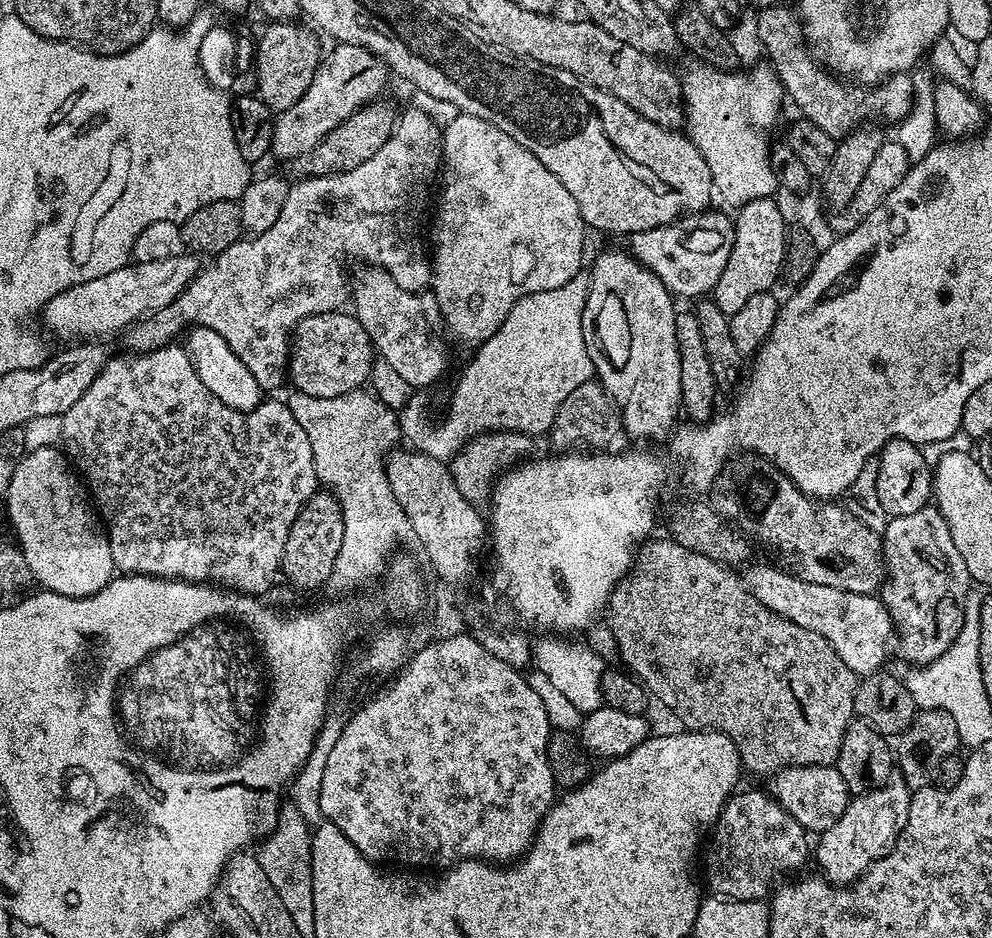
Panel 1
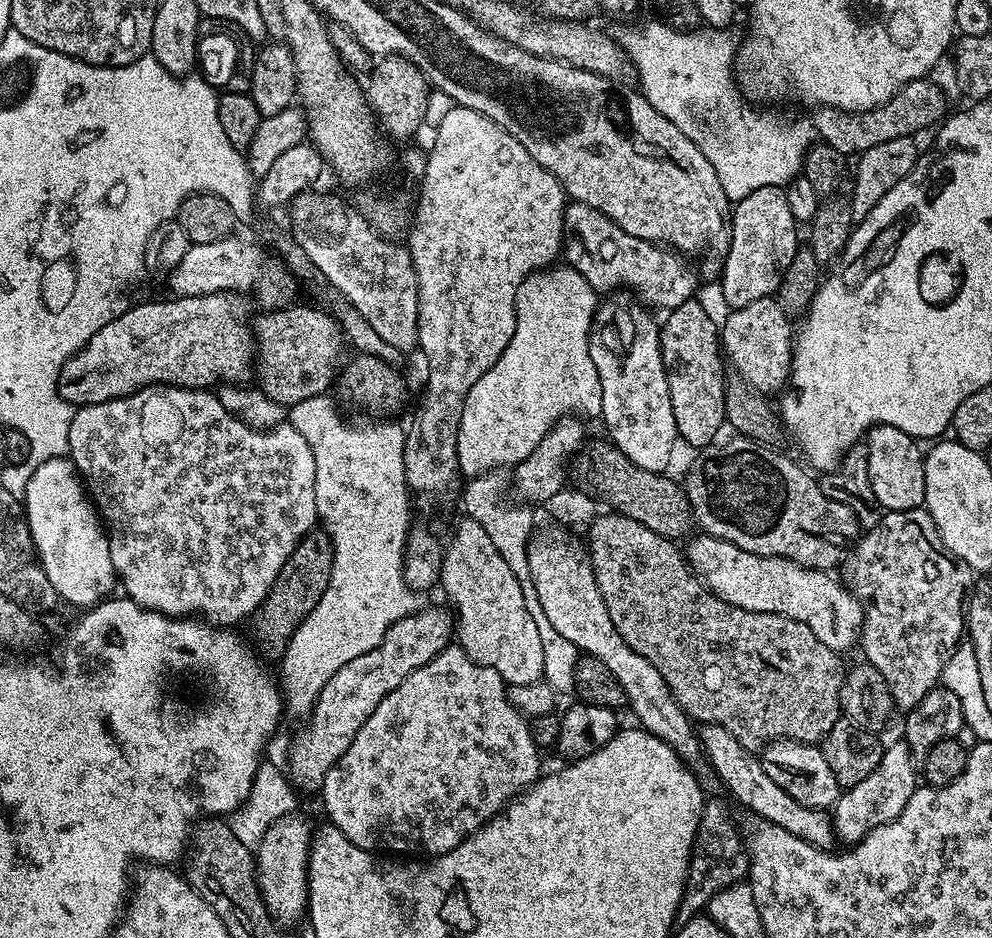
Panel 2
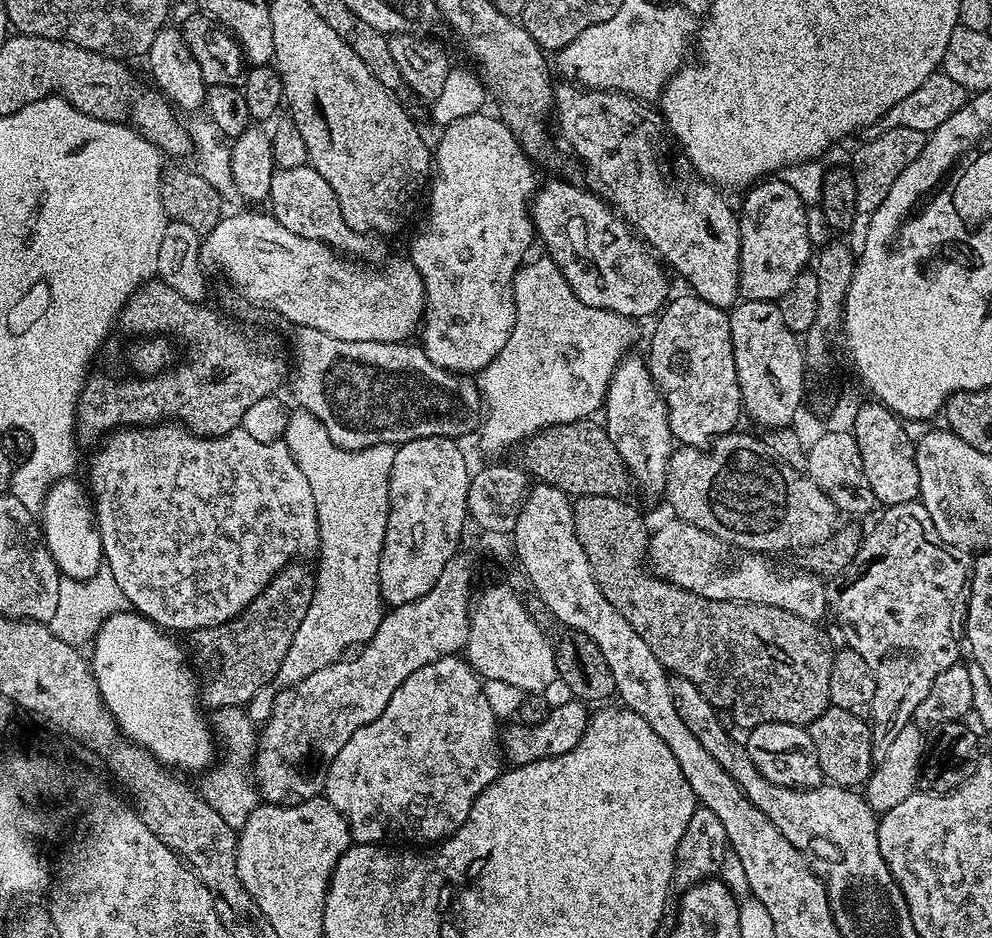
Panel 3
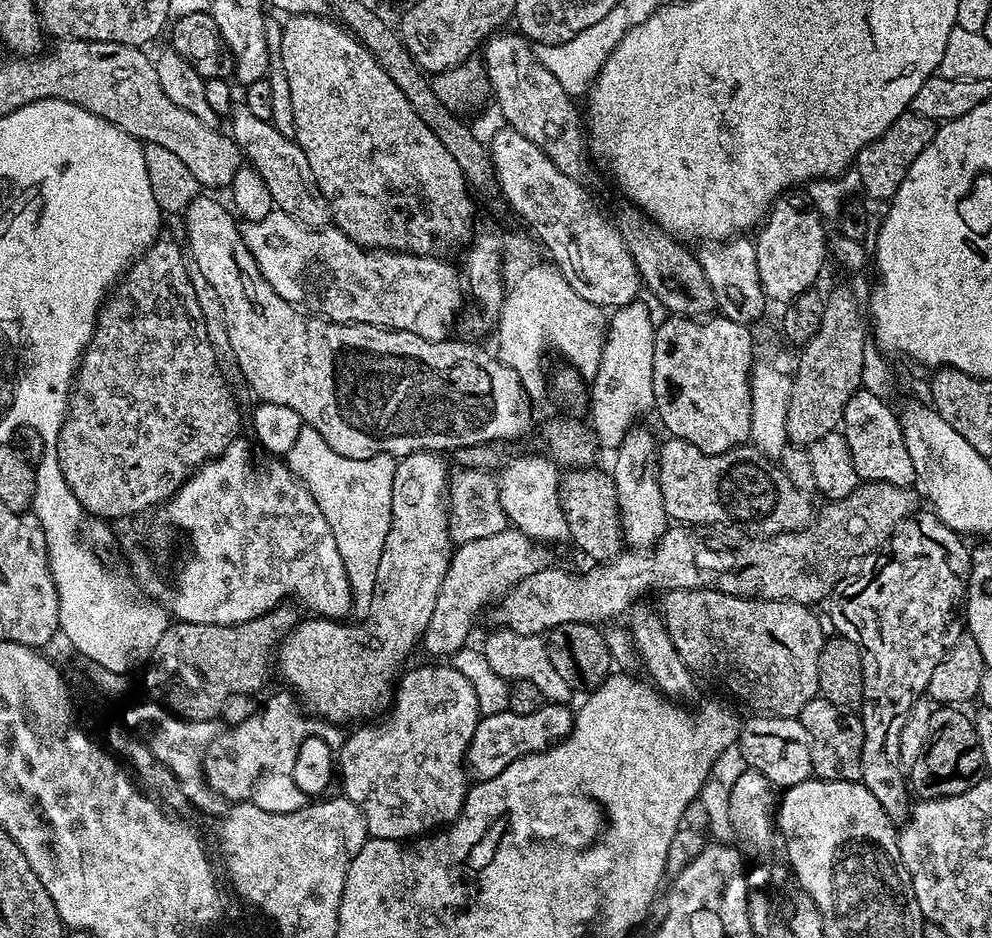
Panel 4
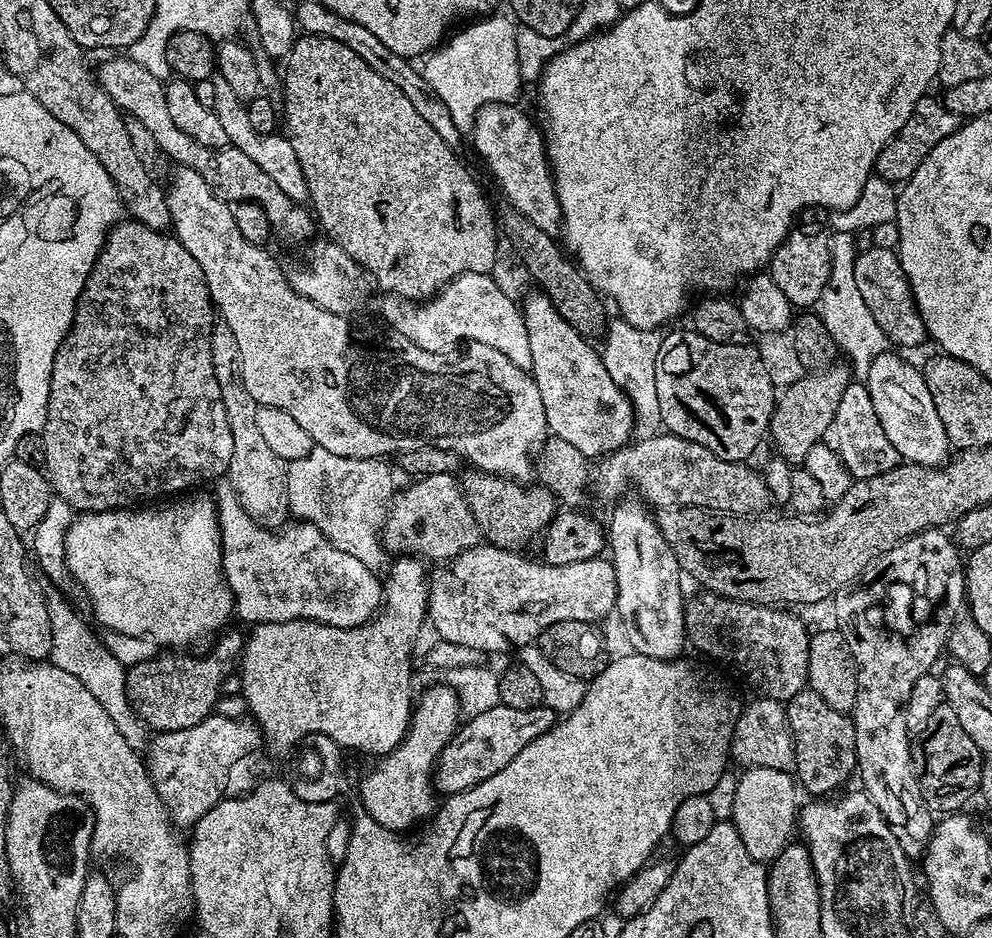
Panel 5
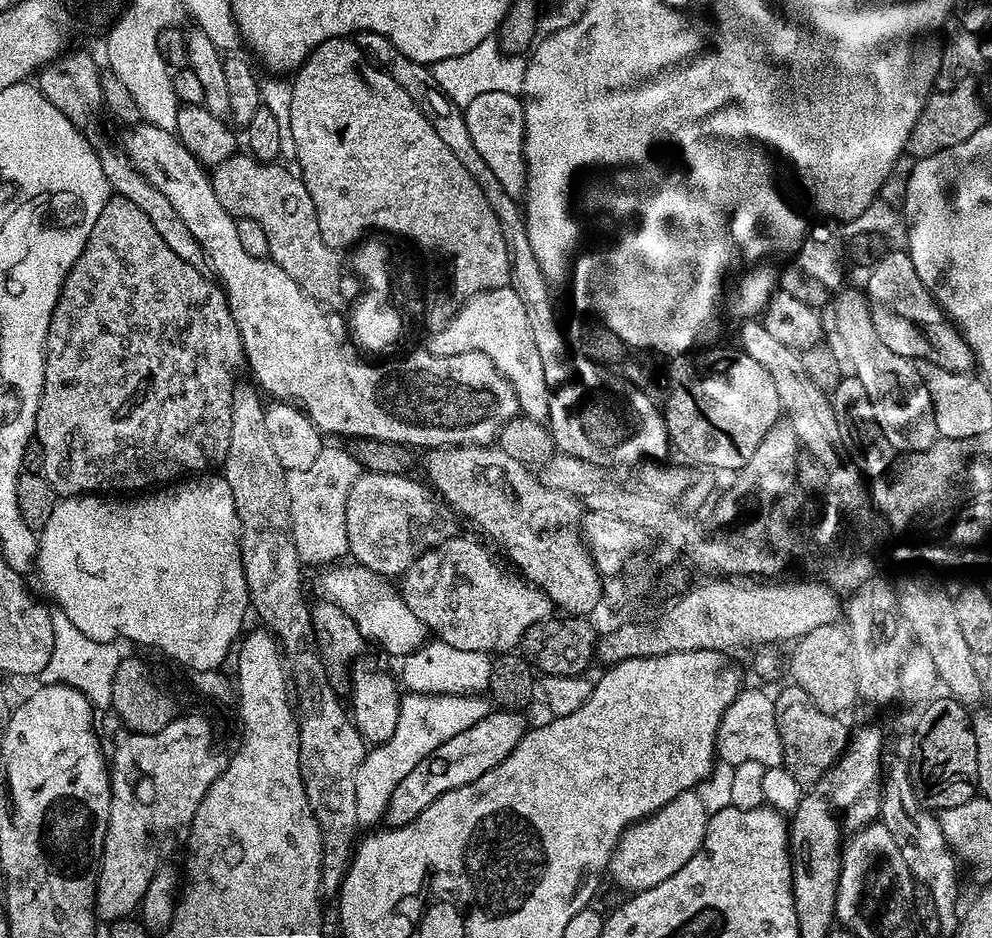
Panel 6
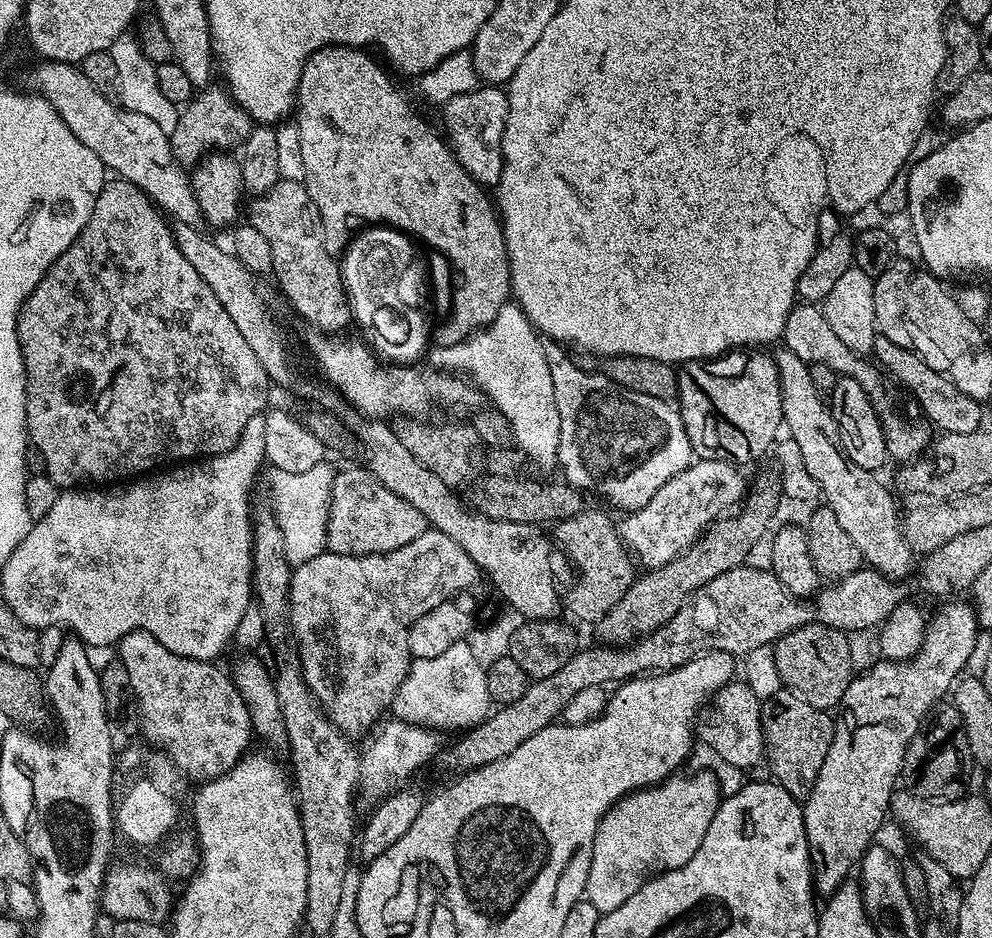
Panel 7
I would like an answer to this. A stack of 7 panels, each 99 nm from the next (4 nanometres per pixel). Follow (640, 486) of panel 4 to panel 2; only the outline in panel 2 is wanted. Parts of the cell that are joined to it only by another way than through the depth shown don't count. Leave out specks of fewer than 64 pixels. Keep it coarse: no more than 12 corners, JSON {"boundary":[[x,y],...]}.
{"boundary":[[631,291],[588,345],[607,439],[664,472],[678,437],[661,325]]}

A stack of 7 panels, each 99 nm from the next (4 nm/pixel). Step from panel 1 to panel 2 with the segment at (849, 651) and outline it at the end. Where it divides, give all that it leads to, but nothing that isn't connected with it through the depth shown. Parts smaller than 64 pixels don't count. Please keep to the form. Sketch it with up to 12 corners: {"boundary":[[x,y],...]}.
{"boundary":[[693,535],[693,572],[722,602],[794,618],[830,650],[864,607],[835,575]]}

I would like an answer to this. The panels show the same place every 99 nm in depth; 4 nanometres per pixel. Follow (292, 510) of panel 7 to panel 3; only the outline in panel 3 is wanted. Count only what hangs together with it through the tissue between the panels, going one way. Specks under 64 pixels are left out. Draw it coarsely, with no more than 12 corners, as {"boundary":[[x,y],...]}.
{"boundary":[[299,406],[283,441],[310,482],[316,599],[294,676],[374,638],[396,448],[355,452]]}

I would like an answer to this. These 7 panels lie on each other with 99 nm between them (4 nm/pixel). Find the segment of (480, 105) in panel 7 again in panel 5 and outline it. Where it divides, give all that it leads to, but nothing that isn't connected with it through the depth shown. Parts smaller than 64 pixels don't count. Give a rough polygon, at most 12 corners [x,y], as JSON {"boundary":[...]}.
{"boundary":[[516,104],[470,133],[503,199],[543,232],[562,213],[544,133]]}

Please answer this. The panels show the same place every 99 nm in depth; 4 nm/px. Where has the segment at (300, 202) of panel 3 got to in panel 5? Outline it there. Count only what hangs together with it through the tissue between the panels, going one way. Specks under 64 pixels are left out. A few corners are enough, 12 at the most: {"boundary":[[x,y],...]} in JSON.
{"boundary":[[213,75],[214,108],[229,145],[254,158],[292,200],[308,179],[291,140],[260,134],[247,103]]}

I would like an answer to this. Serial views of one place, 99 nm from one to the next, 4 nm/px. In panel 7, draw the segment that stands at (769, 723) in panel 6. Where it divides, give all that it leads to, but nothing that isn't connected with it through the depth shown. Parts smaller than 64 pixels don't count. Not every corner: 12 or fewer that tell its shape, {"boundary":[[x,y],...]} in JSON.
{"boundary":[[745,682],[699,709],[698,740],[734,768],[765,759],[762,700]]}

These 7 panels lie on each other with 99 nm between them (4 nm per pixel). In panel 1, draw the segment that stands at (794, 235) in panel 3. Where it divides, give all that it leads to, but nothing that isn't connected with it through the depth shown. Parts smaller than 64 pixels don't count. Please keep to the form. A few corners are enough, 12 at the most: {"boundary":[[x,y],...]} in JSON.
{"boundary":[[775,199],[734,216],[730,256],[710,293],[731,318],[784,267]]}

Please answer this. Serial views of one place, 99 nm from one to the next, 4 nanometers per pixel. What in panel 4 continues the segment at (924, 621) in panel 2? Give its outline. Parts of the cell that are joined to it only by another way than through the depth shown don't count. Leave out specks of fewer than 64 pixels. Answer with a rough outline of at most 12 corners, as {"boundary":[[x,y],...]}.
{"boundary":[[931,511],[838,581],[860,780],[894,822],[902,726],[962,634],[969,545]]}

